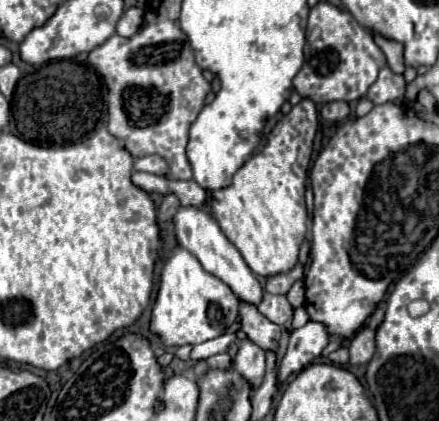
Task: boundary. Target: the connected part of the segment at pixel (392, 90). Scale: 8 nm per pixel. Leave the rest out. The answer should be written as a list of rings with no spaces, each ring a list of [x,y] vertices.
[[[383,68],[379,72],[377,82],[369,88],[367,98],[373,104],[385,104],[385,102],[393,102],[397,98],[403,98],[403,94],[405,94],[405,80],[403,80],[403,76],[397,76],[389,68]]]

